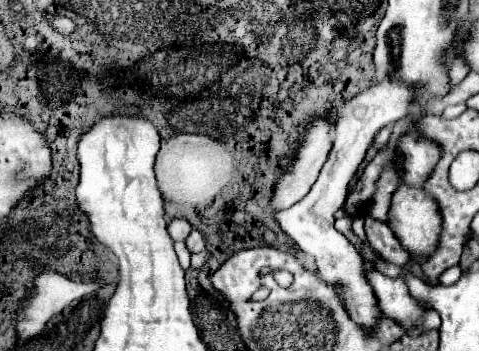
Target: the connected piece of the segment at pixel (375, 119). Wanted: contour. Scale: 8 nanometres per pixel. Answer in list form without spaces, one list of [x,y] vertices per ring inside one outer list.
[[[385,76],[383,80],[375,82],[367,90],[363,90],[357,96],[353,96],[351,100],[347,100],[341,110],[341,120],[337,122],[335,132],[333,132],[333,148],[331,148],[329,160],[325,162],[311,192],[301,202],[297,202],[293,208],[287,208],[285,212],[275,214],[275,220],[279,222],[281,230],[305,254],[311,254],[315,258],[321,278],[327,280],[329,284],[335,284],[341,290],[341,298],[345,298],[349,314],[363,326],[375,324],[375,320],[381,312],[377,308],[377,298],[373,296],[373,290],[369,288],[369,284],[365,284],[365,276],[361,276],[363,260],[355,252],[355,248],[349,244],[349,240],[335,230],[333,212],[337,212],[343,206],[343,202],[347,198],[347,186],[353,180],[357,168],[361,166],[373,136],[381,128],[397,122],[399,118],[413,114],[417,108],[415,92],[419,92],[423,86],[425,84],[421,84],[421,82],[407,84],[401,78]]]

